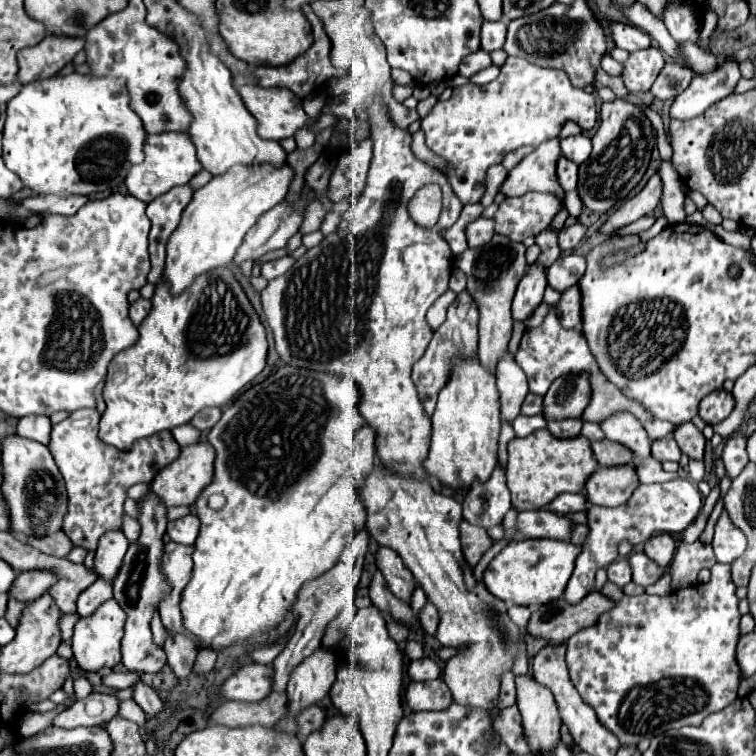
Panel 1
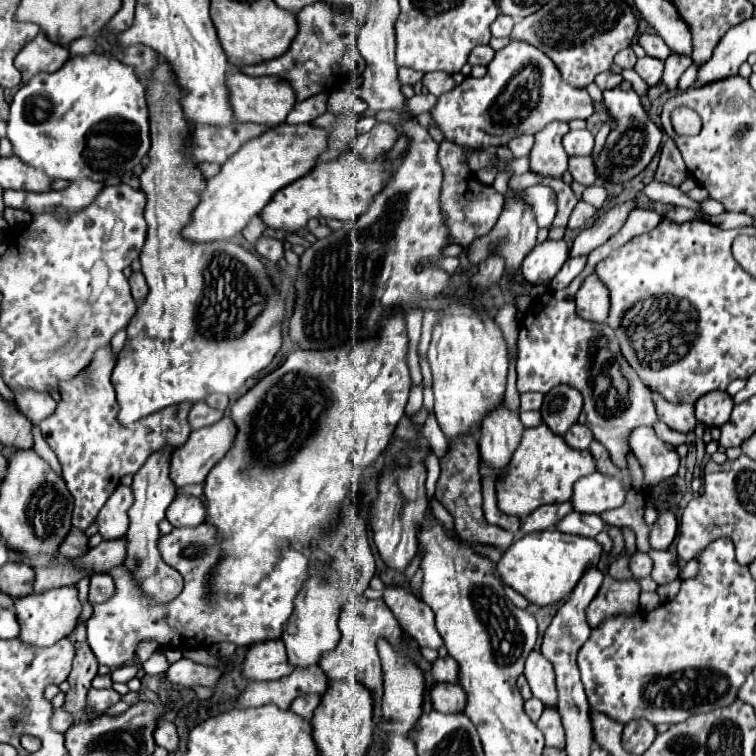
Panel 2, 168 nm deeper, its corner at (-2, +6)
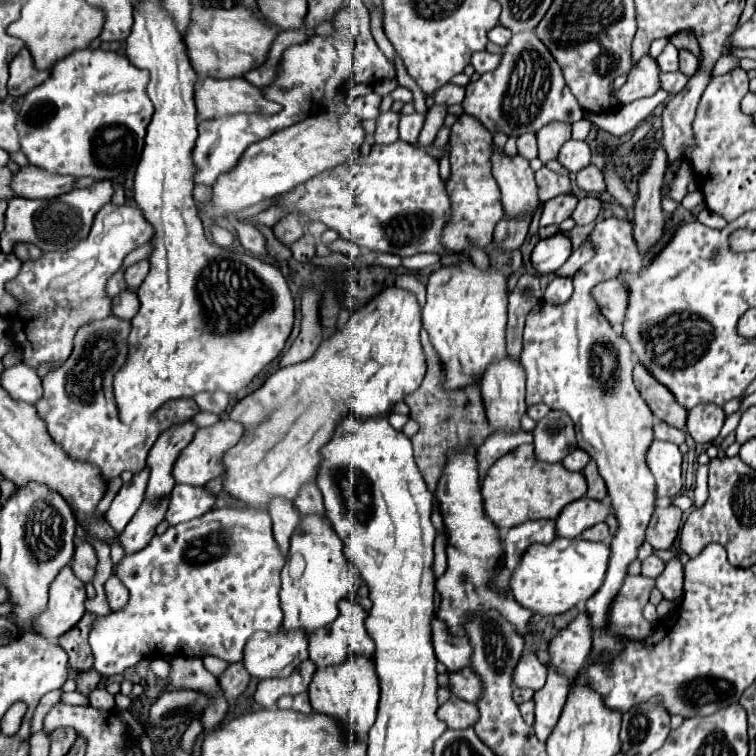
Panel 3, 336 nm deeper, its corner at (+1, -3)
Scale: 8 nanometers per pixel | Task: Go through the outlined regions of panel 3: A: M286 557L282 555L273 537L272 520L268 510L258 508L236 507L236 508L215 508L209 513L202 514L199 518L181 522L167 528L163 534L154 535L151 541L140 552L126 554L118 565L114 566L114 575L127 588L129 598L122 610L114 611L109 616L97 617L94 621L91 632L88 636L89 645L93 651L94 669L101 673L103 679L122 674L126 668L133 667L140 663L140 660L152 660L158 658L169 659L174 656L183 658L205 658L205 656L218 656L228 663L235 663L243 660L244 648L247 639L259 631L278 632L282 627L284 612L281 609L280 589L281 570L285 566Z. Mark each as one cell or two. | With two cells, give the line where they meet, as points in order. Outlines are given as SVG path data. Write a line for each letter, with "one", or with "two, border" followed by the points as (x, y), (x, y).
A: one

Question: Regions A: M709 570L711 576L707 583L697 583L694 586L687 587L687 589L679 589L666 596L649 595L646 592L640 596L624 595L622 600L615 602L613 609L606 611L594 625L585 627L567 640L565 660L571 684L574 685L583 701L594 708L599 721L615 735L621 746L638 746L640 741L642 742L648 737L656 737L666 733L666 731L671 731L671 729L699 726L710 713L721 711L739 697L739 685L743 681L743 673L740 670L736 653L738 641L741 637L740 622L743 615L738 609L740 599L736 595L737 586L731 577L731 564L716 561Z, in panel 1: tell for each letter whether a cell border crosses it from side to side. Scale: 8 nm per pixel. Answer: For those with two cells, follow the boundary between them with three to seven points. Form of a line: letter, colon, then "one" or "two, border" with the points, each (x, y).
A: one

